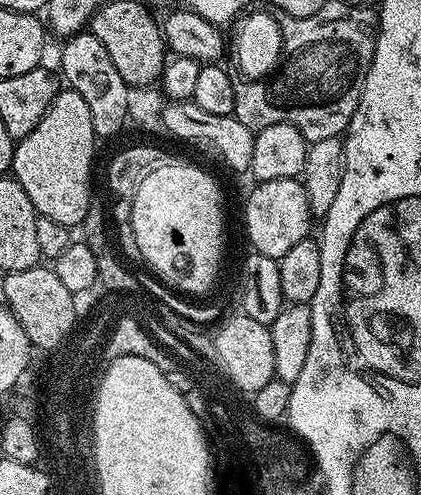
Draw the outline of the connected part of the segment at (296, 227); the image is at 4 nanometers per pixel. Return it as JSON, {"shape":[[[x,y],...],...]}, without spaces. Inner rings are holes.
{"shape":[[[271,179],[252,186],[253,194],[245,201],[245,233],[252,248],[268,257],[281,258],[295,243],[310,236],[309,224],[315,221],[309,209],[304,184],[297,179]]]}

